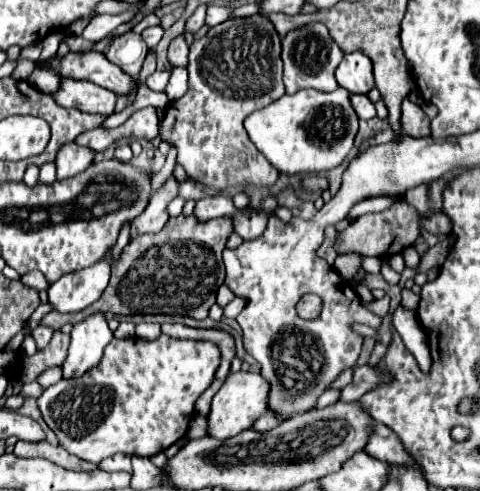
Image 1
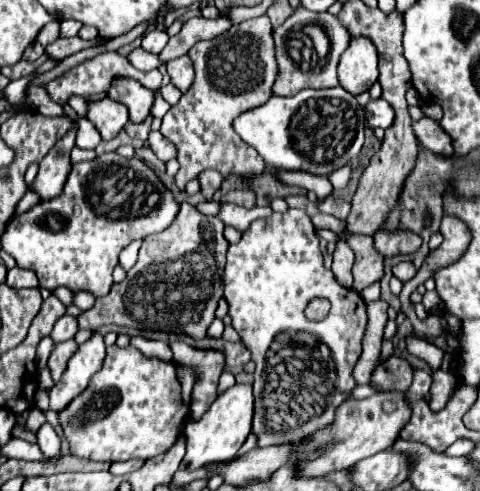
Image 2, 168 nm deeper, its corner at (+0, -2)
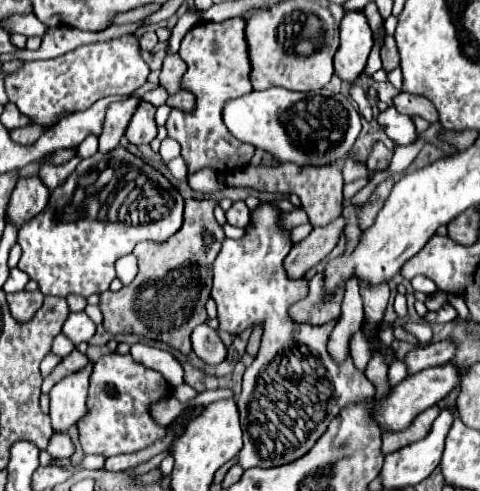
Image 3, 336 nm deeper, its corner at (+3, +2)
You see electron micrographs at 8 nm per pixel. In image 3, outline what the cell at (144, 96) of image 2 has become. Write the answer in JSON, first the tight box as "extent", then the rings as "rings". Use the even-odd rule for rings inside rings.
{"extent":[127,102,157,144],"rings":[[[139,102],[137,112],[133,114],[127,132],[127,140],[131,144],[149,144],[157,136],[157,124],[155,124],[155,106],[149,102]]]}

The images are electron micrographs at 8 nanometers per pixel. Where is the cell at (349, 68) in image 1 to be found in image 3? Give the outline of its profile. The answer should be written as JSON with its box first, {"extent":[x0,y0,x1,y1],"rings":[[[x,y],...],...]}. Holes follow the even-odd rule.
{"extent":[335,10,373,82],"rings":[[[361,10],[347,12],[341,20],[341,46],[335,54],[335,74],[343,82],[355,82],[367,64],[367,56],[373,48],[373,30]]]}

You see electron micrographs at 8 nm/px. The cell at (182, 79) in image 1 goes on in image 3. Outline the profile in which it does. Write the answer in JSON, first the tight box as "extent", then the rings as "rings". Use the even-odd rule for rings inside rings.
{"extent":[143,84,167,106],"rings":[[[159,84],[155,90],[151,90],[151,92],[143,94],[143,100],[151,102],[153,106],[161,106],[161,104],[165,104],[165,102],[167,102],[167,90]]]}

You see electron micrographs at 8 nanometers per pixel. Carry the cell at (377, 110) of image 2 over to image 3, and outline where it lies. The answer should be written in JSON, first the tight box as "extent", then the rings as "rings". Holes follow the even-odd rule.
{"extent":[377,106,417,146],"rings":[[[389,106],[389,108],[383,110],[383,112],[379,112],[377,122],[379,122],[379,126],[383,128],[383,132],[385,132],[395,144],[407,146],[407,144],[413,144],[413,142],[415,142],[417,130],[415,130],[411,118],[405,116],[405,114],[399,114],[393,106]]]}

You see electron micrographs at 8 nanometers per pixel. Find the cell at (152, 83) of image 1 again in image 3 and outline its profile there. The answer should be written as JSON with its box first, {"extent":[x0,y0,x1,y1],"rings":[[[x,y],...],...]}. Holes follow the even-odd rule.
{"extent":[5,34,151,126],"rings":[[[133,34],[109,40],[79,46],[63,56],[51,60],[33,60],[25,62],[25,66],[5,78],[5,92],[17,108],[31,116],[35,122],[51,126],[55,124],[67,110],[87,110],[95,100],[113,94],[131,94],[141,88],[151,70],[139,54],[139,42]]]}

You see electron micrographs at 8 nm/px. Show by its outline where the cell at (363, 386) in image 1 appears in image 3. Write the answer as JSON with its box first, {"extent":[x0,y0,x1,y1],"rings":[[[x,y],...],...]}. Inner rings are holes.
{"extent":[403,340,455,374],"rings":[[[447,340],[437,342],[437,344],[431,342],[431,344],[425,344],[425,346],[415,346],[403,358],[403,362],[407,364],[409,374],[417,374],[417,372],[421,372],[425,368],[447,364],[453,358],[453,352],[455,352],[455,348]]]}

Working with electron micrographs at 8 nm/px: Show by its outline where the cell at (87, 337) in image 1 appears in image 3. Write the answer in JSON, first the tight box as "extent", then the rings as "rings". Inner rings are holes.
{"extent":[51,362,93,432],"rings":[[[89,362],[79,372],[65,376],[61,382],[57,382],[51,392],[51,424],[53,430],[65,432],[69,426],[73,426],[85,412],[85,398],[87,398],[87,386],[89,386],[89,374],[93,370],[93,362]]]}

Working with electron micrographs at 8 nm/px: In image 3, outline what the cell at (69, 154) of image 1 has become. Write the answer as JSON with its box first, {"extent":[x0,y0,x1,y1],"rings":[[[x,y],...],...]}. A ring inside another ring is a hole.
{"extent":[7,176,51,228],"rings":[[[39,176],[21,178],[11,194],[9,206],[7,206],[7,218],[17,224],[17,228],[23,224],[23,220],[29,220],[29,216],[35,216],[45,208],[49,202],[51,190],[41,182]]]}

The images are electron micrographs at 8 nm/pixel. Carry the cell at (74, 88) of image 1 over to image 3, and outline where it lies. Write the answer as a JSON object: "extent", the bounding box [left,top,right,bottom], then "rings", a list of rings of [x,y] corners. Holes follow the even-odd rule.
{"extent":[99,96,139,152],"rings":[[[129,96],[127,100],[121,102],[111,102],[103,120],[101,136],[99,136],[99,150],[101,152],[111,152],[115,146],[119,146],[119,138],[125,134],[125,128],[131,120],[133,110],[137,108],[139,98]]]}

